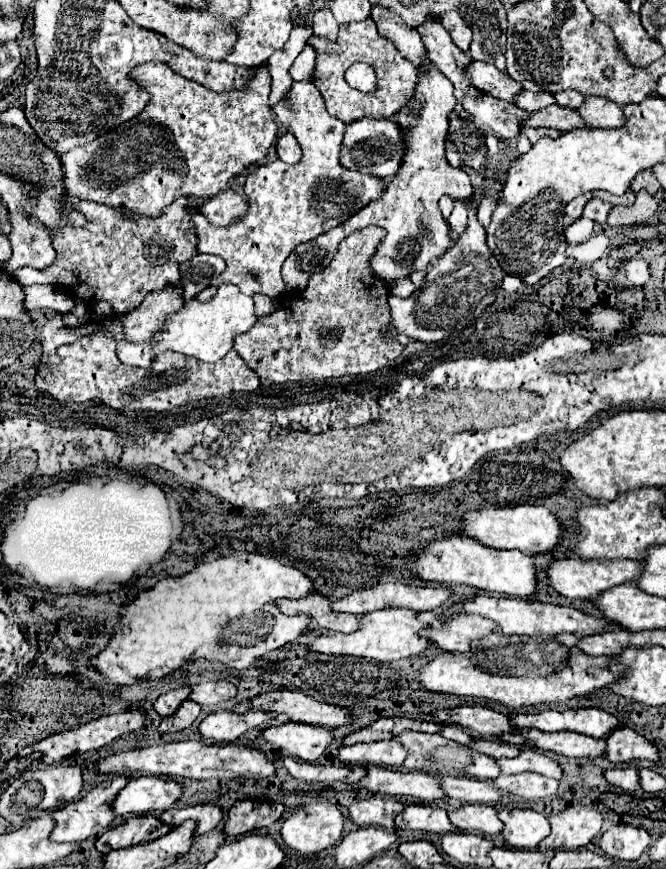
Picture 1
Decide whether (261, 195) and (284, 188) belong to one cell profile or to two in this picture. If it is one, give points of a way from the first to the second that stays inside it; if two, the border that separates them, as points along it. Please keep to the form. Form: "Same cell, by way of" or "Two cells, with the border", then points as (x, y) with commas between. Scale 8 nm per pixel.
Same cell, by way of (274, 196)

